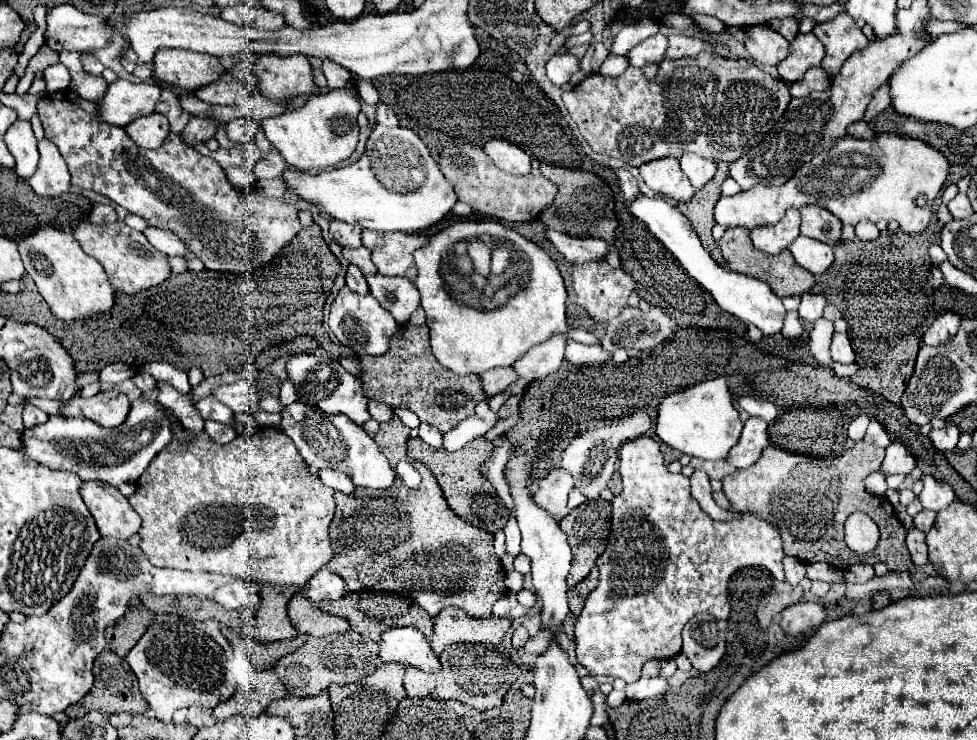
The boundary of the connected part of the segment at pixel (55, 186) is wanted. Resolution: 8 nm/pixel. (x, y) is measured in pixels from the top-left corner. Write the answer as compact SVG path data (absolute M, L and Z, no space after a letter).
M42 139L38 141L38 151L40 163L28 185L42 197L58 197L66 193L70 187L70 173L56 145L52 145L48 139Z

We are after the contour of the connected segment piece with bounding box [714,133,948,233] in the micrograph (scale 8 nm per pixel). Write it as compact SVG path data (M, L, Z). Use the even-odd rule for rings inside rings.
M882 133L870 141L842 137L828 153L820 153L804 163L784 185L756 185L738 195L722 197L716 203L714 215L716 223L724 227L756 229L778 223L790 207L800 209L804 205L822 205L824 209L830 209L842 225L856 225L862 219L872 223L878 223L880 219L896 219L906 233L920 233L930 223L932 209L930 205L918 207L914 201L920 195L926 195L928 201L936 199L946 177L946 157L920 139L906 139L896 133Z

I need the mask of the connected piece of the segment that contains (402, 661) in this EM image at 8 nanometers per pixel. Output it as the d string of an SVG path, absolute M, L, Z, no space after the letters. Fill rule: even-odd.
M394 627L382 633L378 649L370 653L374 661L392 661L404 669L418 667L424 673L438 673L440 661L434 655L426 637L414 627Z

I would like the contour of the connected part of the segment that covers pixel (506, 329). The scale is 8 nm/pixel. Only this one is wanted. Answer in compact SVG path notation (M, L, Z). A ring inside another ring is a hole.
M464 221L454 223L452 227L436 233L430 237L430 243L414 253L414 261L418 267L418 277L414 285L418 287L422 295L422 307L426 311L426 325L430 329L430 345L434 357L450 371L458 375L468 373L484 373L494 367L506 367L512 365L516 359L520 359L528 349L534 345L540 345L546 341L546 337L552 337L554 333L566 333L575 341L599 345L600 340L584 329L574 329L566 322L566 287L560 277L560 271L556 269L556 263L548 257L544 249L534 245L532 241L524 239L512 229L506 229L504 225L490 225L486 221ZM460 225L460 227L456 227ZM472 237L490 237L504 239L512 243L518 251L522 251L528 259L528 271L522 273L522 283L516 281L516 295L508 295L504 303L500 303L502 297L496 295L496 299L482 299L480 303L474 301L474 305L468 305L468 293L458 291L446 291L444 279L440 273L442 259L450 249L464 239Z

